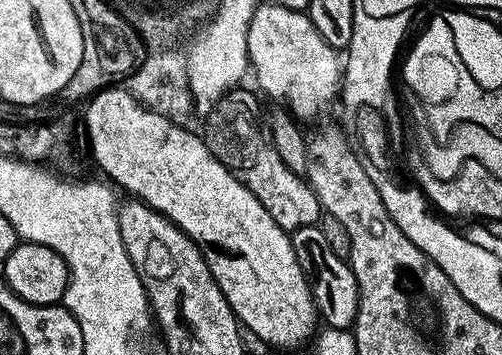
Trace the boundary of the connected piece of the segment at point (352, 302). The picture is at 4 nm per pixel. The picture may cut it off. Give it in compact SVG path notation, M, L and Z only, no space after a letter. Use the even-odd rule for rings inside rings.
M321 226L302 227L290 235L290 240L296 261L310 281L310 291L314 294L314 304L321 318L338 331L353 328L354 318L358 315L358 282L349 262L332 253L332 247L328 245Z

